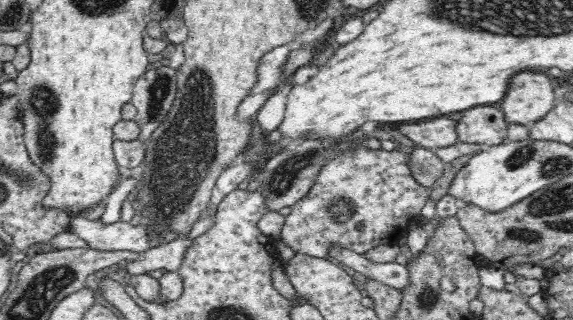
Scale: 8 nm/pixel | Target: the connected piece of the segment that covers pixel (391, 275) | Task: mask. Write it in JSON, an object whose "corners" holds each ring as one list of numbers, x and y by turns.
{"corners":[[338,246,331,250,331,257,346,266,359,270,367,279,383,283,394,289,402,290,404,287,408,287,408,283,410,283,409,268,400,265,400,263,395,263,395,261,392,263,375,263,350,250,342,250]]}

